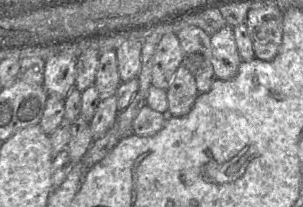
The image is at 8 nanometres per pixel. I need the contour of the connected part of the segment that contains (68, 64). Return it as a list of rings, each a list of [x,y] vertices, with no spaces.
[[[57,54],[45,61],[43,86],[48,94],[65,100],[75,86],[76,61],[70,54]]]

